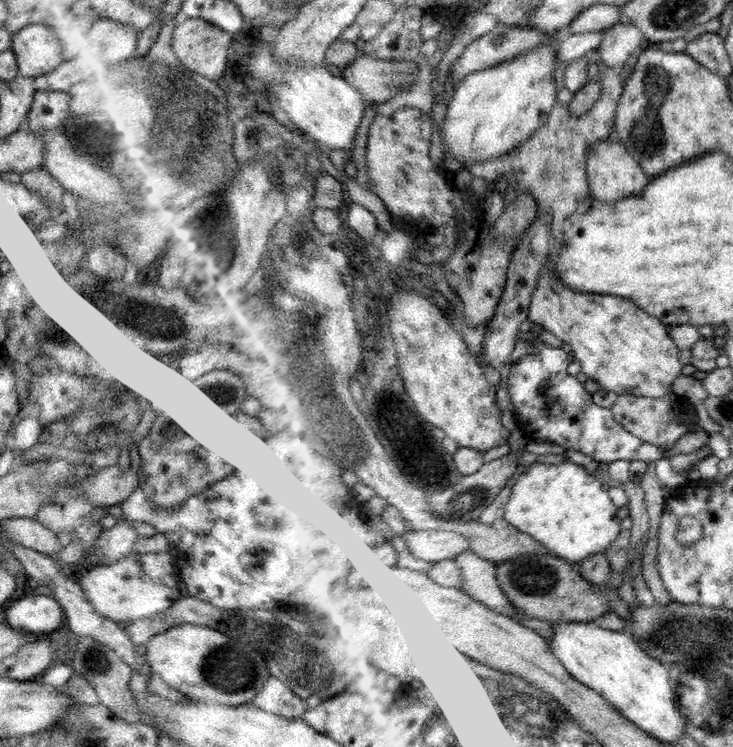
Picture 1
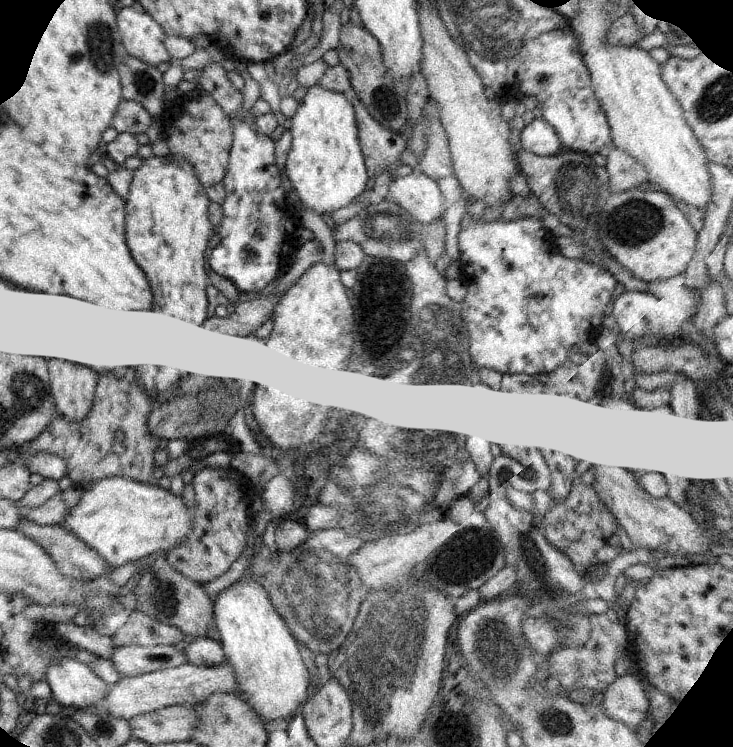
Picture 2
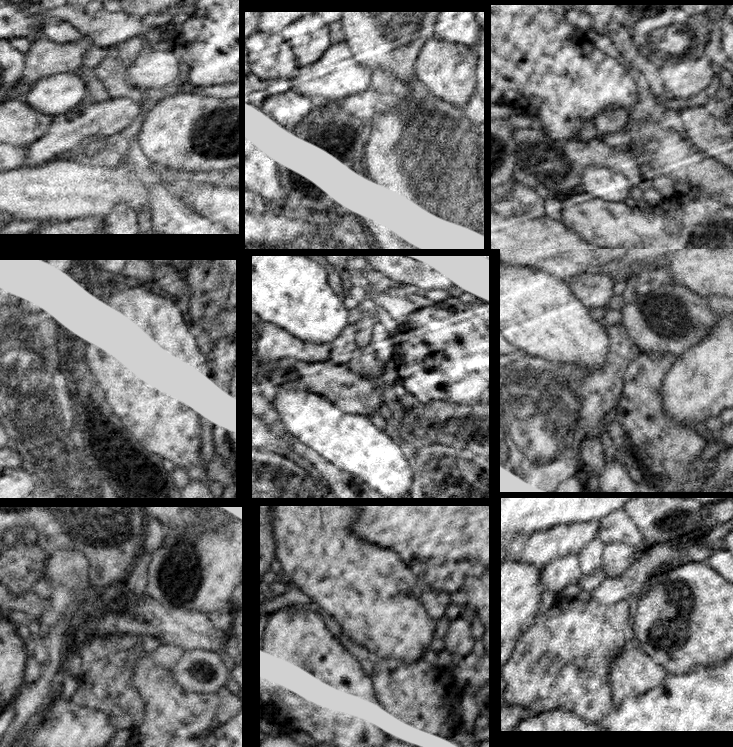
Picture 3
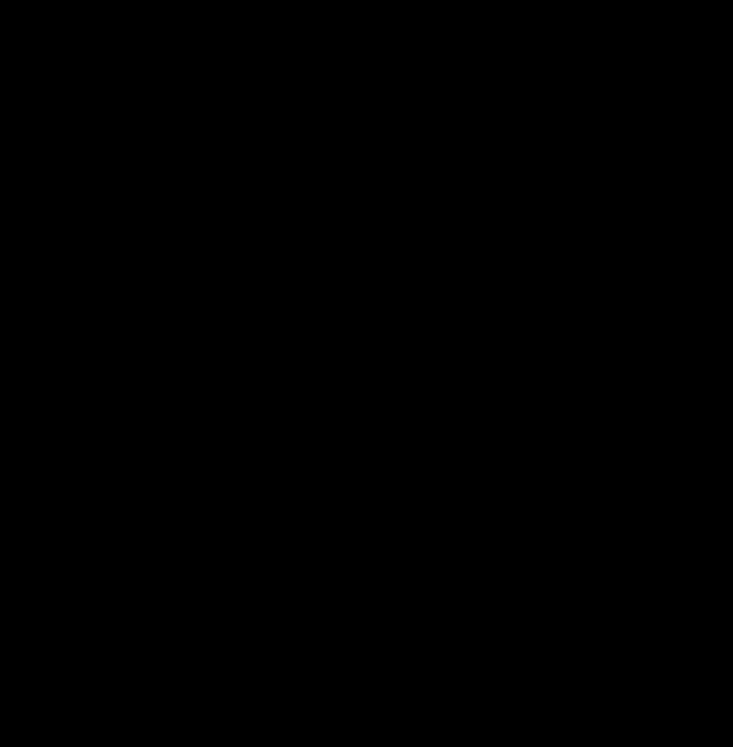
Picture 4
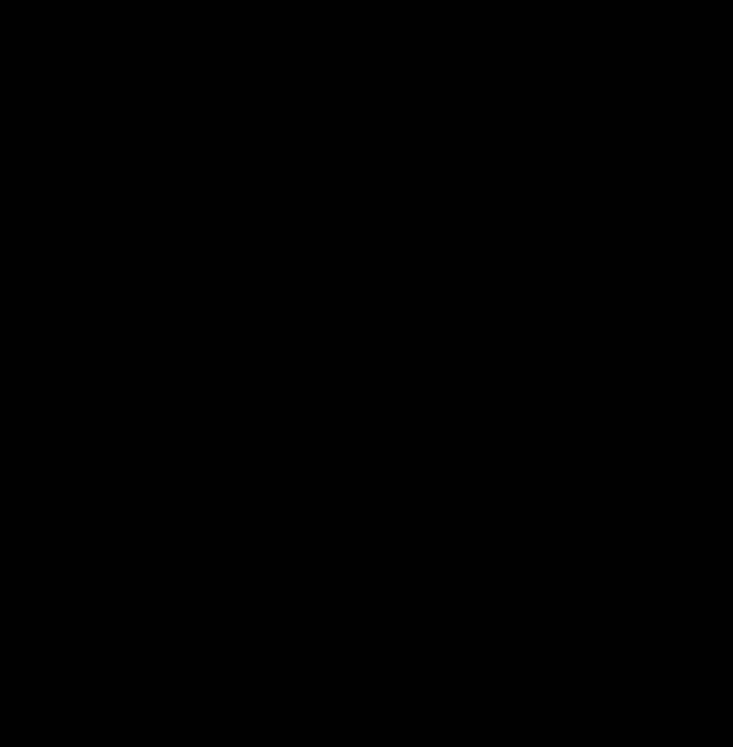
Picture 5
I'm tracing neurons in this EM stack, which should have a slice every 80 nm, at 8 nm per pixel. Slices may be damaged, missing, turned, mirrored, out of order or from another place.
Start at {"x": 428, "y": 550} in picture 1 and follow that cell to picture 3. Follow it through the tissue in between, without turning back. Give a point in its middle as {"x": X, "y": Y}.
{"x": 682, "y": 82}

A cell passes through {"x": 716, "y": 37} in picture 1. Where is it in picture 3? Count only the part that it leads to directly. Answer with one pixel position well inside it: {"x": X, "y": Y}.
{"x": 731, "y": 571}

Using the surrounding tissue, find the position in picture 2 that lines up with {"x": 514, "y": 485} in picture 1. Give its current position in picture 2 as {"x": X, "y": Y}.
{"x": 338, "y": 204}

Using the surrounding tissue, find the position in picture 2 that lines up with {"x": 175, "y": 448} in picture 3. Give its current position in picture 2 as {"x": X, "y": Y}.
{"x": 327, "y": 295}

